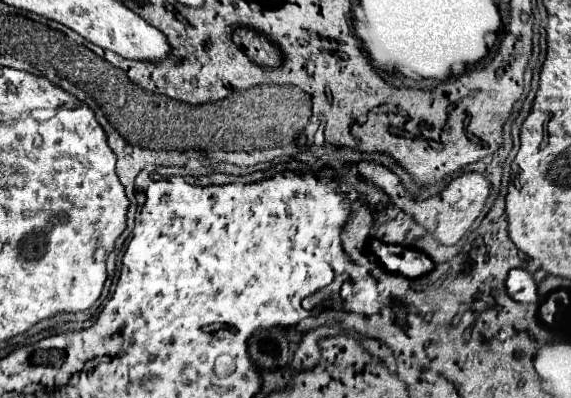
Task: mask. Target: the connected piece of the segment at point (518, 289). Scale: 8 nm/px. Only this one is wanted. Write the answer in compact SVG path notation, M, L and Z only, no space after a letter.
M523 269L509 271L505 279L507 295L517 303L535 303L537 301L537 285L533 281L533 275Z

